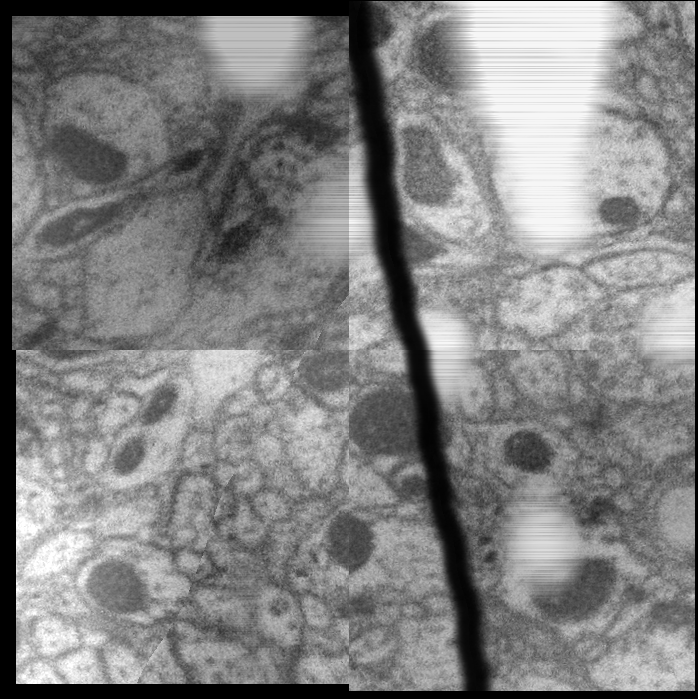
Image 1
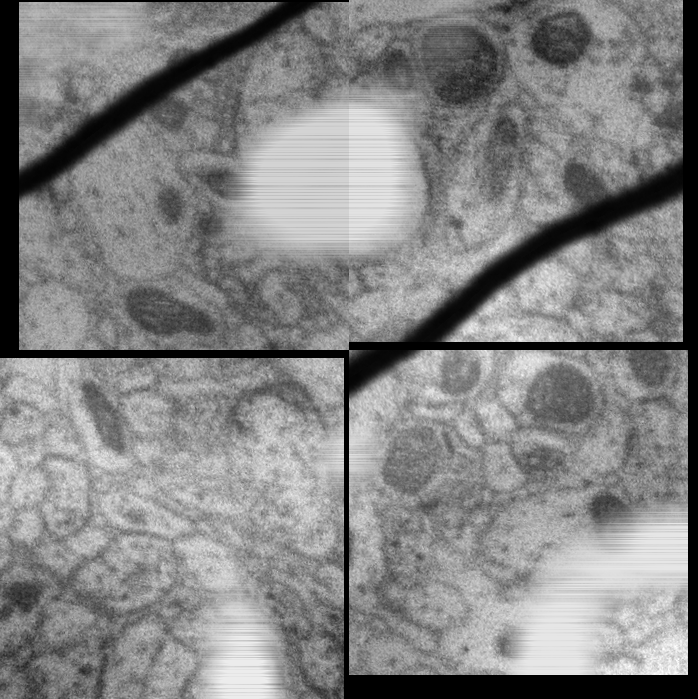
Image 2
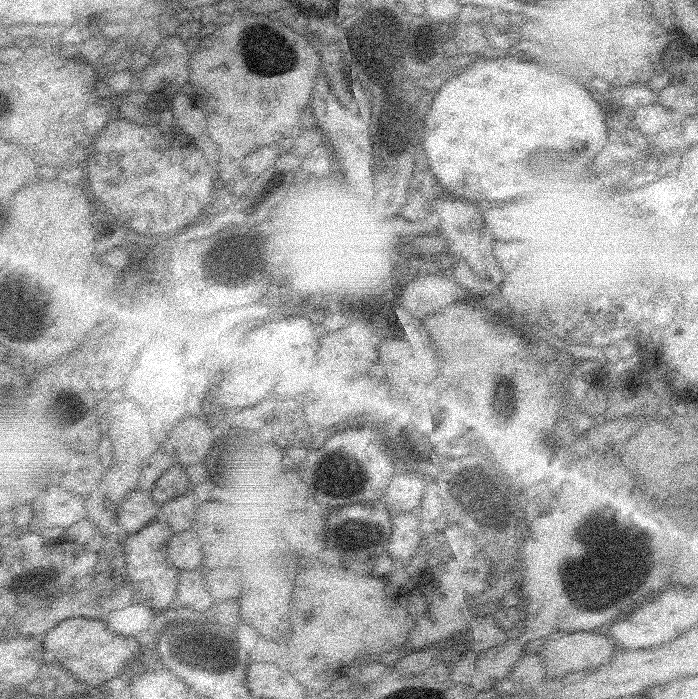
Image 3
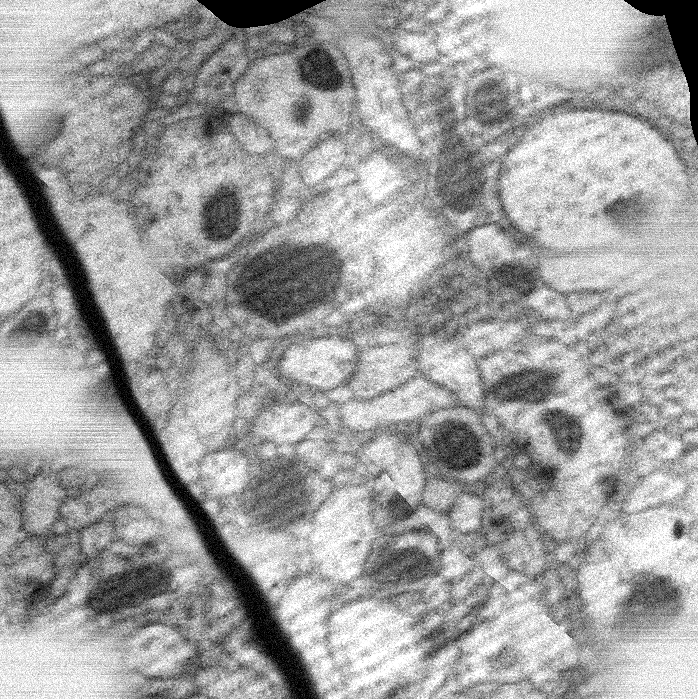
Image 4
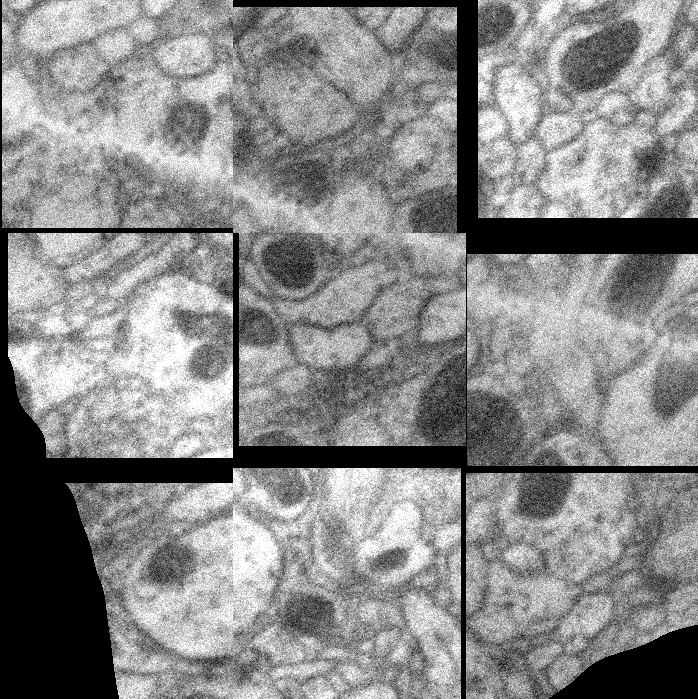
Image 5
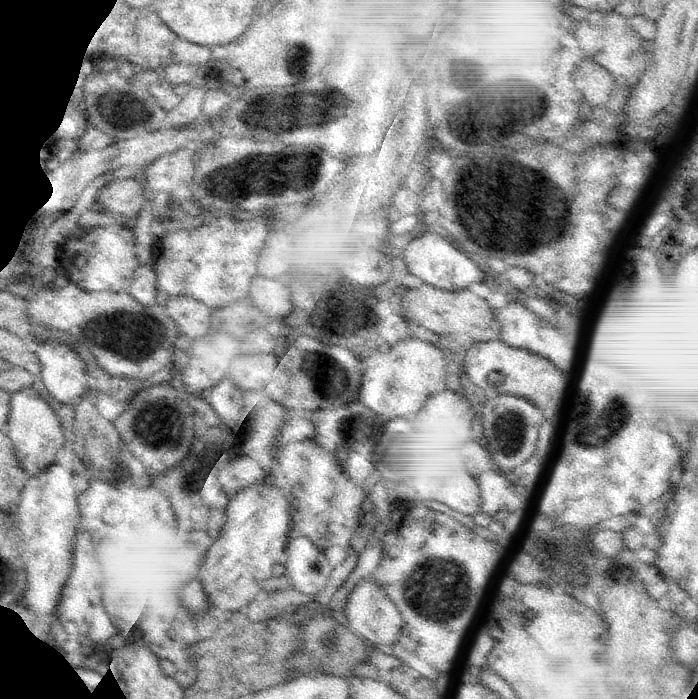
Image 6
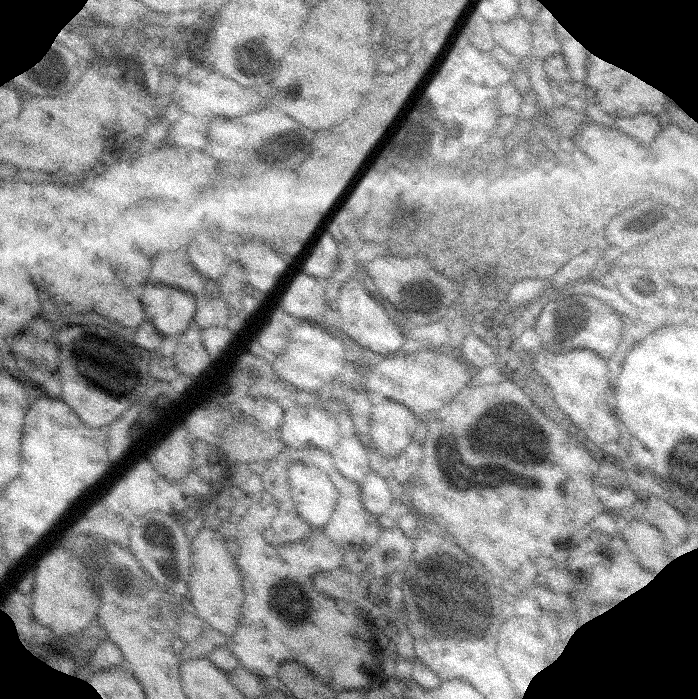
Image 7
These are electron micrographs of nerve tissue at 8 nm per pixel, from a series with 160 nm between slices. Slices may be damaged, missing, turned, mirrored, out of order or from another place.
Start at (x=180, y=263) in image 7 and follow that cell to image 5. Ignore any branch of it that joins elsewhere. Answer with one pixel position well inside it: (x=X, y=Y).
(x=530, y=156)

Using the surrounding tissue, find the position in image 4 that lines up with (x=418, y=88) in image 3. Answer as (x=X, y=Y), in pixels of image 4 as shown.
(x=485, y=137)

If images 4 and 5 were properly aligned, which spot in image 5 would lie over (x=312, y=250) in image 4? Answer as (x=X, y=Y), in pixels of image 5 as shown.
(x=459, y=430)

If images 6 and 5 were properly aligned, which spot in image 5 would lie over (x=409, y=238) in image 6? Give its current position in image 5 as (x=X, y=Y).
(x=499, y=346)

